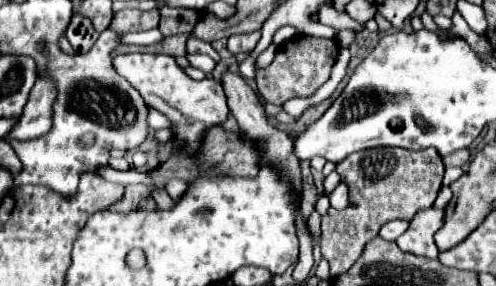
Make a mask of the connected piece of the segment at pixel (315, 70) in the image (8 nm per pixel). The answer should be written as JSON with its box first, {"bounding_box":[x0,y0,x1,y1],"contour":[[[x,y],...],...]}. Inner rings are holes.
{"bounding_box":[256,34,340,106],"contour":[[[298,34],[290,42],[278,48],[274,62],[268,68],[258,68],[256,70],[256,82],[258,82],[258,92],[266,102],[282,106],[290,98],[306,98],[312,96],[328,78],[330,70],[338,58],[340,44],[336,38],[316,38],[316,36],[306,36]]]}

